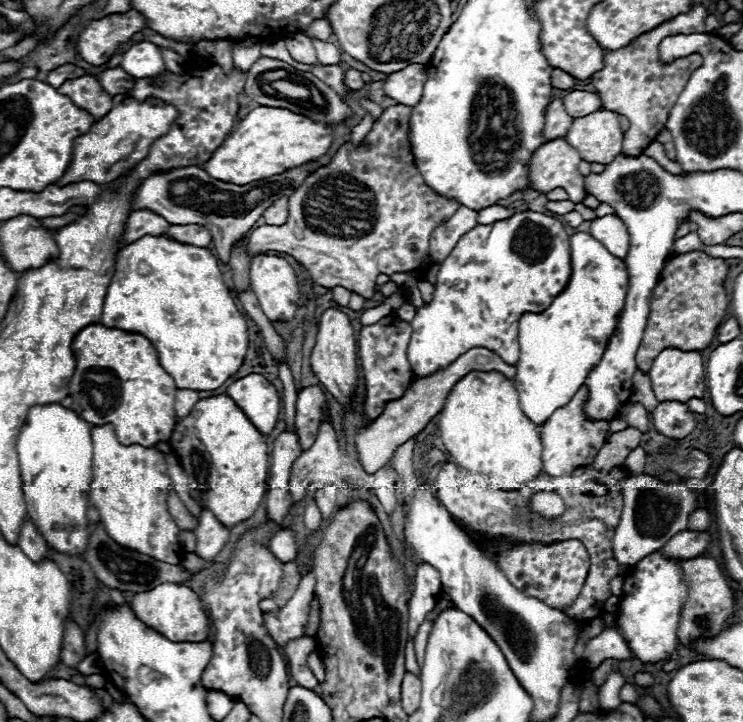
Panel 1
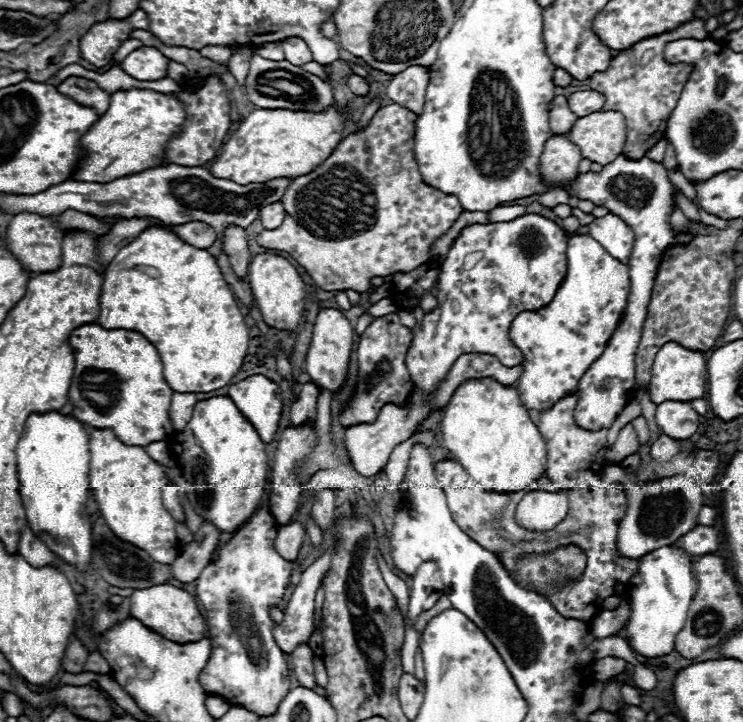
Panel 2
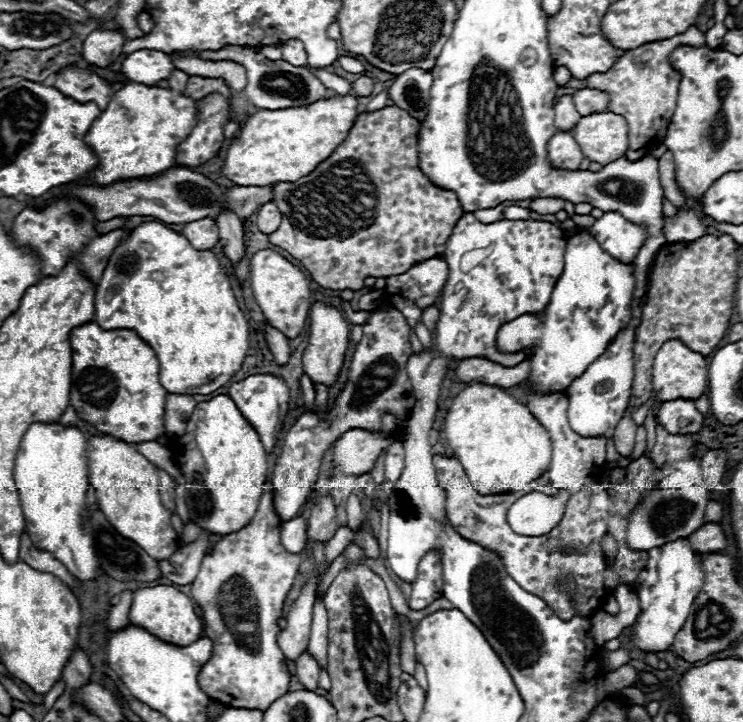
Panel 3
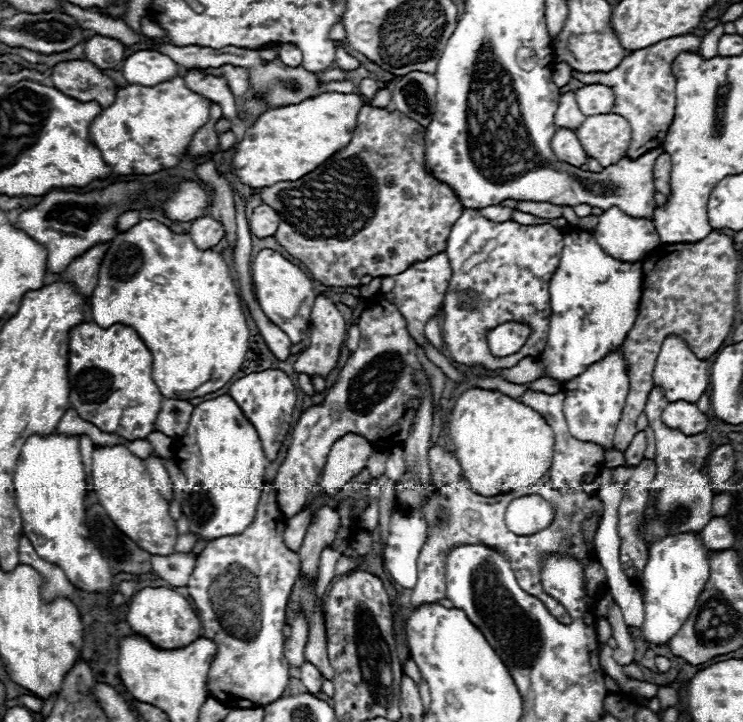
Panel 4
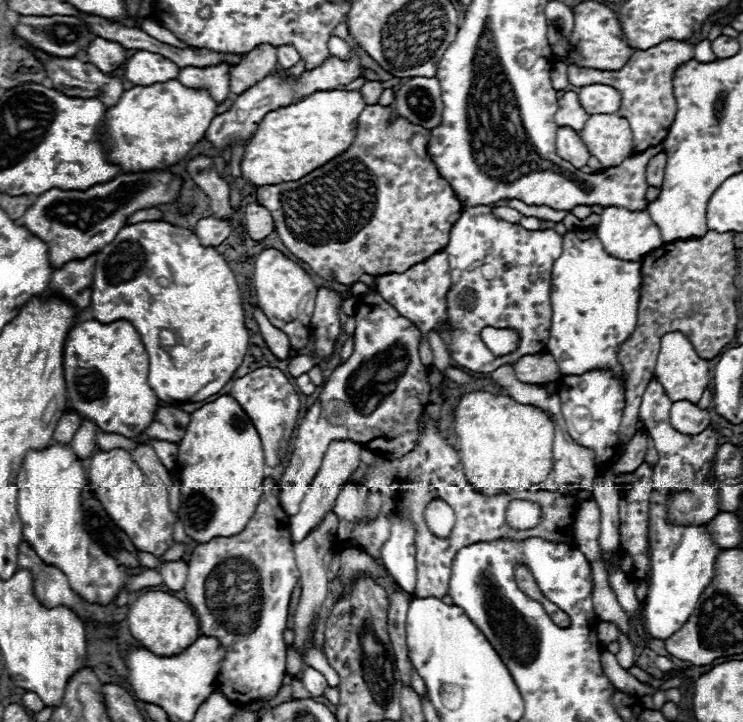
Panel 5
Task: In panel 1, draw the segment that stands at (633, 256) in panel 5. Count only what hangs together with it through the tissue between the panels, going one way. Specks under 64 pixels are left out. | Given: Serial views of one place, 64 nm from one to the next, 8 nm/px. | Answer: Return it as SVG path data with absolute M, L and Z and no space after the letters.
M616 214L594 218L590 224L590 234L600 240L610 254L616 258L626 258L630 250L630 234L624 222Z

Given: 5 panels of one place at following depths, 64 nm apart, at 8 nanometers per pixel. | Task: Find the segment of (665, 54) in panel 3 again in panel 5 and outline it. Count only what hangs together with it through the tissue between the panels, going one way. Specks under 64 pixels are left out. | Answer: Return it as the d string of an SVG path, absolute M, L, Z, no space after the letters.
M662 42L648 50L636 50L634 56L622 70L592 70L592 68L578 68L568 64L568 82L572 86L586 86L586 84L610 84L622 92L622 108L616 112L618 116L630 122L634 142L632 150L642 152L650 146L660 144L666 138L666 132L676 114L676 98L674 98L674 72L678 66L690 62L694 58L694 46L690 42Z

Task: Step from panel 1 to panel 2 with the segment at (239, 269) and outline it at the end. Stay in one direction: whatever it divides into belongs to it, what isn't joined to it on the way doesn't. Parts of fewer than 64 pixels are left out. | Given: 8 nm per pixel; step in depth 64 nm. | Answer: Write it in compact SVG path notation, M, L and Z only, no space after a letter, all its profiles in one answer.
M236 224L226 226L222 248L224 248L224 252L228 254L228 258L230 258L230 262L232 262L234 272L236 272L240 278L246 278L248 264L250 264L246 232L244 232L240 226L236 226Z

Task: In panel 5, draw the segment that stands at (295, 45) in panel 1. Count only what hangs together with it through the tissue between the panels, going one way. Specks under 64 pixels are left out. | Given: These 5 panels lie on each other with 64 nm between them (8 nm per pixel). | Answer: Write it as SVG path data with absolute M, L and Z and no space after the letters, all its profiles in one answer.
M282 46L282 48L276 50L276 60L278 60L278 64L280 64L282 68L292 68L292 66L300 60L300 56L298 56L298 52L296 52L294 48Z

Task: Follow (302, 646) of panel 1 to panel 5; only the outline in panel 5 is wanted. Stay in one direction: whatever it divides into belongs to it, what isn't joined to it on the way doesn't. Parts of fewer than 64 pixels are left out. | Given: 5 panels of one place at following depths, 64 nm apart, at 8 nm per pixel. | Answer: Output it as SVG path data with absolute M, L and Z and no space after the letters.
M306 668L304 672L302 672L302 684L304 684L304 688L312 694L312 696L322 696L324 694L324 690L326 690L326 680L324 680L324 676L318 672L318 670L314 670L314 668Z

